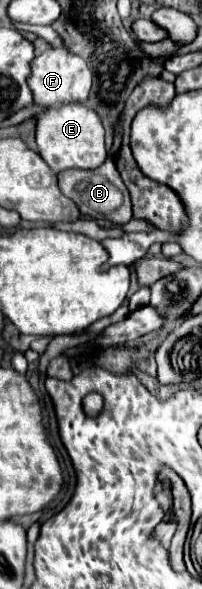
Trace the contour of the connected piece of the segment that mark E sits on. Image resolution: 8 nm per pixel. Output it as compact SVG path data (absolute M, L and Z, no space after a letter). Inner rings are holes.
M66 102L64 106L46 108L36 116L36 142L38 152L44 158L44 162L50 166L54 174L68 170L68 168L84 168L94 170L106 160L106 146L104 146L104 128L98 118L98 114L80 104L80 102Z

